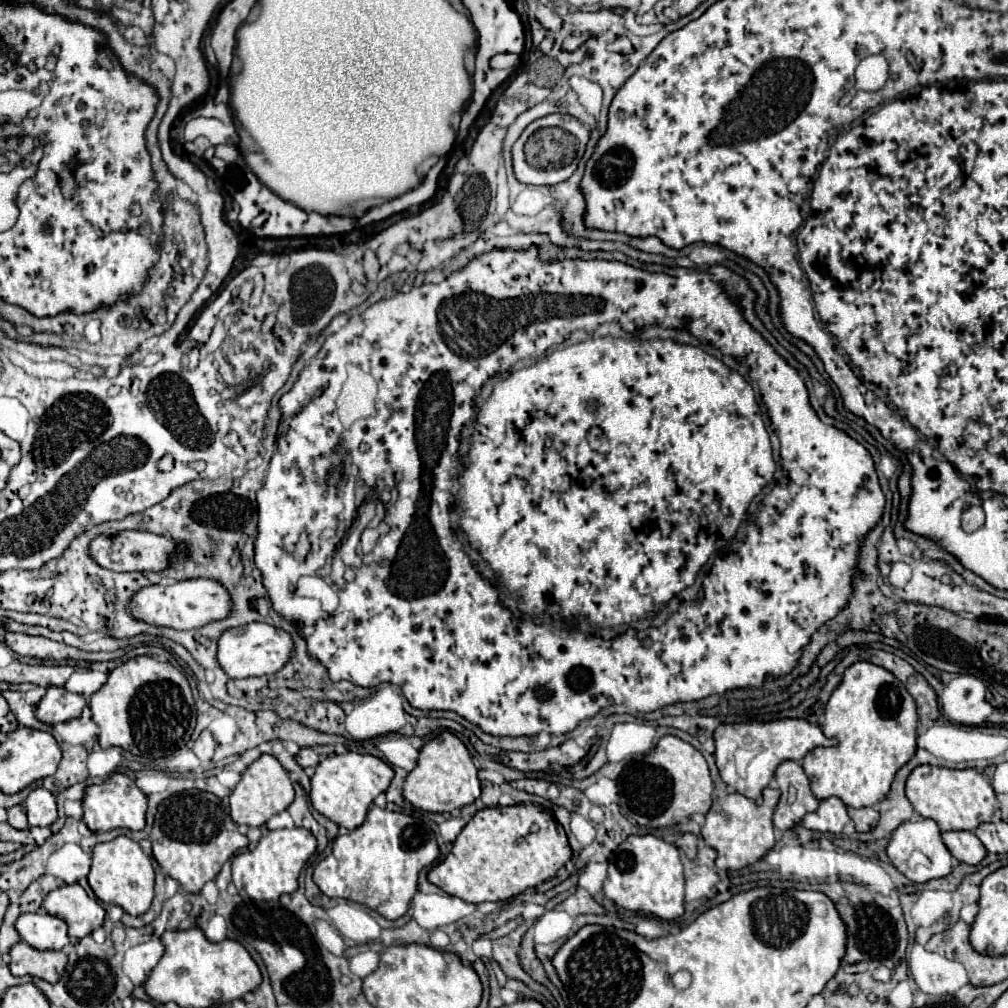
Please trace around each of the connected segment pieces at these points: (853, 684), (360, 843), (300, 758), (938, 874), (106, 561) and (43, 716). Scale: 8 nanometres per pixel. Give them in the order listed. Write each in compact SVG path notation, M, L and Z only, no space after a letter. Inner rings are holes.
M855 662L845 670L843 682L825 706L823 734L835 738L837 744L811 750L803 758L813 796L817 800L837 796L853 808L875 806L887 796L897 770L915 754L915 700L891 672L871 662Z
M371 806L365 822L345 836L337 836L331 854L317 864L313 882L329 898L347 898L369 906L387 920L401 918L417 892L417 876L439 858L435 834L429 826L399 812Z
M301 748L299 754L295 756L295 760L297 760L297 764L303 766L303 768L307 768L307 766L317 766L317 764L319 764L319 756L315 754L313 748Z
M927 818L917 822L903 822L891 836L891 842L887 846L887 856L903 876L907 876L911 882L917 884L923 884L933 878L943 878L953 870L953 856L949 854L947 846L941 840L941 830L933 820ZM913 852L921 852L923 860L911 860Z
M123 530L113 536L97 536L89 544L89 556L107 570L113 572L133 572L133 570L163 570L167 568L171 556L175 552L175 542L165 536L157 536L151 532L141 532L141 530Z
M49 686L47 694L37 706L37 718L51 726L57 722L67 722L67 720L79 718L85 704L87 702L81 694L73 694L59 686Z

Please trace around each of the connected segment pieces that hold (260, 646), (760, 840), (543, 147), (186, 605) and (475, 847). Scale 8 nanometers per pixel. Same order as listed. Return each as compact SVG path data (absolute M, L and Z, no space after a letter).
M251 622L245 626L237 626L225 630L217 642L217 662L229 678L241 680L249 676L265 676L275 674L289 660L293 650L293 640L285 630L279 630L265 622Z
M765 788L763 800L755 802L741 794L727 794L723 798L715 798L711 810L707 812L707 822L701 828L701 836L707 846L717 852L715 868L717 870L741 870L757 860L761 860L775 844L773 834L773 810L779 802L779 790Z
M571 114L543 116L531 122L513 146L515 178L523 184L537 184L537 186L559 184L571 178L571 174L577 170L577 164L585 154L587 142L589 142L589 128L581 124L575 116Z
M183 580L183 582L171 582L171 584L155 584L145 586L143 590L137 590L133 598L129 600L129 612L135 620L153 624L153 626L165 626L173 630L191 630L201 628L213 620L221 620L231 610L231 600L227 590L215 582L215 580Z
M517 804L517 806L507 806L507 808L495 806L495 808L479 810L471 818L471 822L457 836L447 858L441 864L435 864L429 870L427 878L431 884L439 886L443 892L471 904L503 902L521 894L527 888L533 888L545 880L551 880L557 874L557 870L571 858L571 854L573 852L567 842L567 834L551 812L533 804Z

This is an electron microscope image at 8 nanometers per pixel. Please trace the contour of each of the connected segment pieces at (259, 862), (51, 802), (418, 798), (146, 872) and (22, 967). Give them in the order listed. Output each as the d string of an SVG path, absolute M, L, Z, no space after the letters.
M271 830L259 840L255 850L241 852L233 858L233 884L239 894L249 896L251 900L279 900L283 894L293 894L297 890L297 878L315 848L315 836L309 830Z
M35 788L25 800L29 826L51 826L57 820L55 796L45 788Z
M451 732L435 736L421 748L419 762L415 770L409 772L403 786L403 798L407 802L411 802L419 810L439 812L439 814L449 814L455 808L467 806L475 802L479 794L481 794L481 784L477 778L477 768L469 756L469 750Z
M119 836L111 842L97 844L91 854L91 872L89 872L89 886L95 896L107 904L121 906L127 914L139 916L145 914L153 900L153 886L155 886L155 872L151 858L141 850L137 842L127 836Z
M17 942L11 948L11 974L13 976L35 976L55 984L67 964L67 956L57 950L35 950L25 942Z

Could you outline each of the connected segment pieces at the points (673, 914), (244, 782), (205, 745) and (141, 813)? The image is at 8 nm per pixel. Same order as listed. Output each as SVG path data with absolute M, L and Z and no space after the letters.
M653 834L629 836L609 858L609 876L603 884L603 894L617 906L633 912L645 912L659 920L675 920L683 914L683 864L673 844Z
M263 754L259 760L255 760L243 774L237 788L231 792L231 818L235 824L247 824L247 826L263 826L271 816L287 810L287 806L293 802L295 790L293 784L285 772L285 768L279 764L275 756Z
M203 730L203 732L199 734L199 738L197 738L195 744L193 744L193 752L195 752L197 758L203 760L203 762L209 762L209 760L213 758L213 752L215 752L215 740L213 740L211 732Z
M113 774L107 782L89 786L83 798L83 822L91 832L107 832L113 828L129 828L143 830L145 828L145 812L147 812L147 796L135 786L135 782L125 774Z

